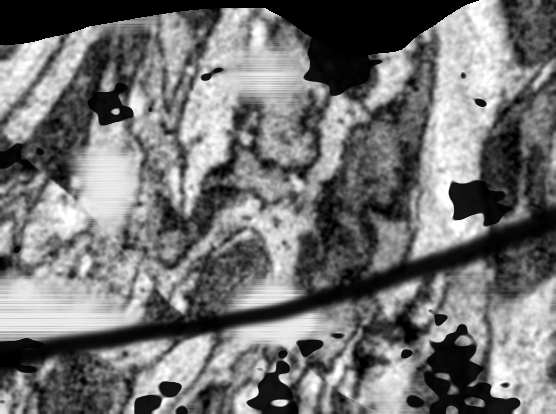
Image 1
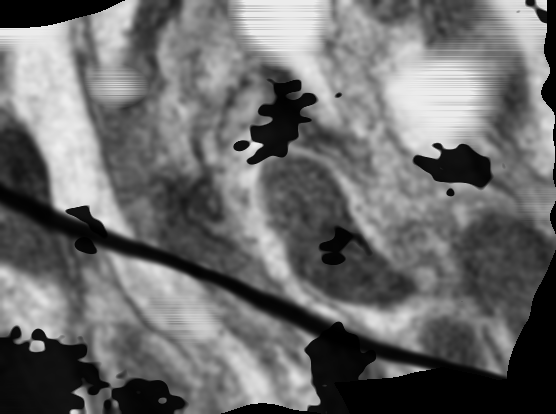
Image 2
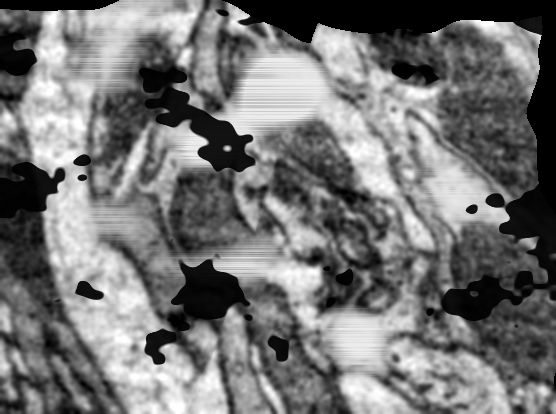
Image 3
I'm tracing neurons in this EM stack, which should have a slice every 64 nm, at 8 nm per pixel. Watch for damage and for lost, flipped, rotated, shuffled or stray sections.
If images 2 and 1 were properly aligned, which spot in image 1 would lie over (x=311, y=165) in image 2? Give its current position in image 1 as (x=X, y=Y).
(x=219, y=261)

